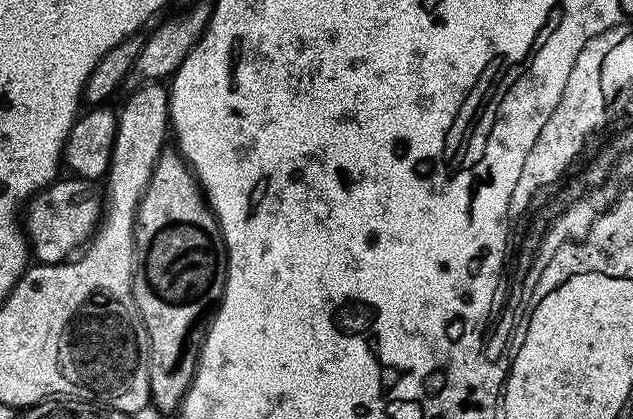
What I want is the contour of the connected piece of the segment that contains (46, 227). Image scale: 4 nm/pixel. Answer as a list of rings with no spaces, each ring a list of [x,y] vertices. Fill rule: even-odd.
[[[72,175],[64,179],[58,179],[53,184],[48,185],[46,189],[41,189],[30,197],[23,210],[23,232],[25,239],[29,243],[32,256],[42,265],[59,265],[70,255],[76,254],[97,232],[97,227],[103,212],[103,197],[100,192],[97,193],[92,184],[81,180],[80,177]]]

